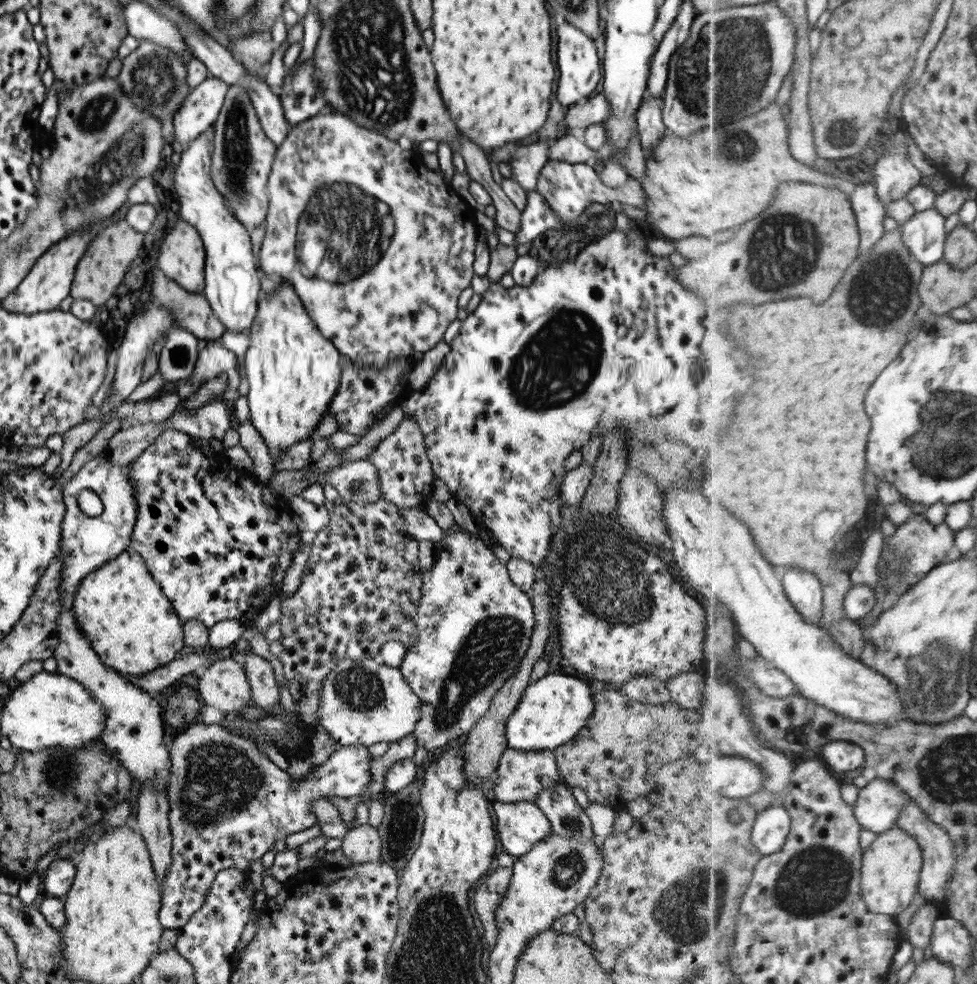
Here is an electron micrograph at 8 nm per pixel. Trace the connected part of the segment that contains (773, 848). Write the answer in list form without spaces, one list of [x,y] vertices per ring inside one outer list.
[[[771,804],[758,813],[752,830],[752,841],[765,856],[775,854],[785,846],[791,824],[791,815],[785,806]]]

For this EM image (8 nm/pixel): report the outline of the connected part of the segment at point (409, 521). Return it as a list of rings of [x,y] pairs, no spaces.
[[[401,508],[401,520],[405,524],[410,539],[431,541],[435,548],[441,537],[445,535],[445,532],[426,512],[419,511],[417,508]]]

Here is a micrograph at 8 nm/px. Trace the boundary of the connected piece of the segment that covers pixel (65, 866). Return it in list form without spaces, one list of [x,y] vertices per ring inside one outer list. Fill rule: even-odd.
[[[55,859],[50,863],[42,878],[42,896],[63,898],[73,882],[77,861]]]

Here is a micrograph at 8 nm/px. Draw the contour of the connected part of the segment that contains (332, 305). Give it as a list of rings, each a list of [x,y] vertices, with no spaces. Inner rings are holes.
[[[331,112],[323,116],[313,115],[311,119],[303,120],[303,123],[290,126],[287,137],[274,152],[266,181],[266,195],[268,207],[263,222],[265,237],[257,257],[259,270],[263,274],[275,274],[277,278],[291,284],[307,316],[313,320],[323,338],[334,344],[342,358],[346,357],[353,366],[372,366],[376,368],[373,370],[380,372],[386,363],[395,360],[397,356],[418,357],[442,340],[445,328],[456,319],[457,298],[473,278],[473,252],[479,230],[474,219],[475,209],[459,198],[450,181],[443,179],[439,169],[436,172],[429,170],[412,149],[402,150],[396,141],[388,140],[381,133],[361,128],[340,113]]]

